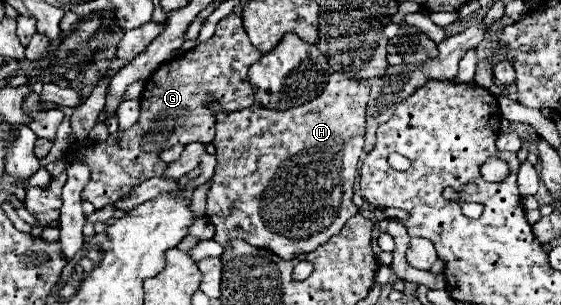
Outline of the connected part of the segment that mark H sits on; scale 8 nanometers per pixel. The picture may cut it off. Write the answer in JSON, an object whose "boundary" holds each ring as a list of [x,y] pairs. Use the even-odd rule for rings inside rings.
{"boundary":[[[334,72],[332,78],[328,80],[324,92],[312,100],[312,102],[306,102],[302,106],[296,106],[296,108],[290,108],[290,110],[284,110],[284,112],[276,112],[276,110],[266,110],[266,108],[260,108],[260,106],[250,106],[246,110],[240,110],[240,112],[224,112],[212,98],[208,102],[208,108],[212,110],[214,118],[216,118],[216,138],[214,138],[214,146],[216,146],[216,172],[212,176],[212,186],[208,190],[208,200],[206,200],[206,218],[210,218],[210,222],[216,226],[216,236],[214,240],[222,246],[226,246],[230,240],[234,238],[242,238],[246,240],[248,244],[256,246],[256,248],[266,248],[274,254],[278,254],[280,258],[284,260],[294,260],[296,256],[304,254],[304,252],[310,252],[310,250],[316,250],[318,246],[326,244],[334,234],[338,234],[342,230],[342,226],[346,224],[348,218],[352,218],[358,208],[354,206],[352,202],[352,186],[354,186],[354,180],[356,180],[356,164],[358,164],[358,158],[362,154],[362,146],[364,146],[364,130],[366,130],[366,116],[364,116],[364,110],[366,110],[368,104],[368,94],[370,94],[370,84],[368,80],[358,80],[356,76],[352,74],[340,74],[340,72]]]}

